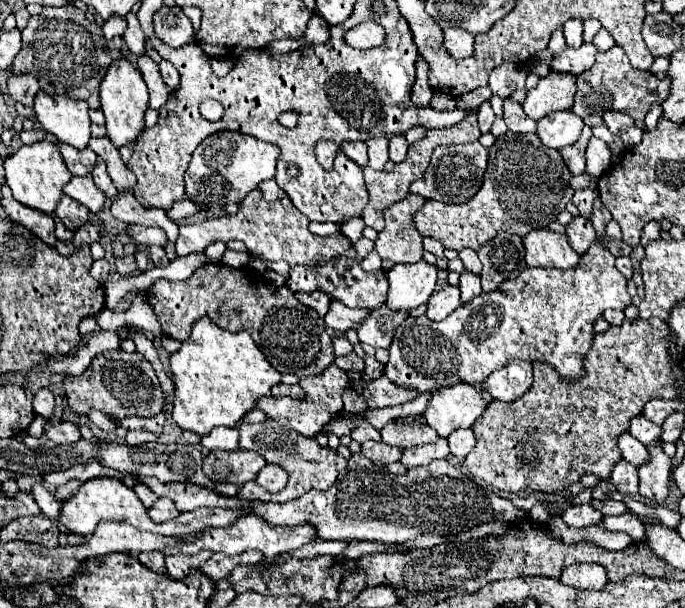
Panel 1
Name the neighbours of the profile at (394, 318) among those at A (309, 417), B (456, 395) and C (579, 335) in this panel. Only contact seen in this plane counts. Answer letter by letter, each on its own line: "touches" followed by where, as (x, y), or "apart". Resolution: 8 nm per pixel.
A: apart
B: apart
C: touches (394, 332)

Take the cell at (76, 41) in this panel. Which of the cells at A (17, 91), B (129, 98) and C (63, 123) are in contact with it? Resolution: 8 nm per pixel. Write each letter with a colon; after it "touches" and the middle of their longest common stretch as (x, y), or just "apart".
A: touches (30, 73)
B: touches (102, 80)
C: touches (67, 96)

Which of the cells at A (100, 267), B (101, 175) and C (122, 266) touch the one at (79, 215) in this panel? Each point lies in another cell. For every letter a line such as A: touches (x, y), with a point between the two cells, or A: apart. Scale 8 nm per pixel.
A: apart
B: apart
C: apart

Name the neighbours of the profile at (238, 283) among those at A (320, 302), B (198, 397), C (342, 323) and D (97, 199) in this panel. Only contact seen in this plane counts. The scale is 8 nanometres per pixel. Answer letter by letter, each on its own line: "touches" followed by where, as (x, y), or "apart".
A: touches (308, 306)
B: touches (234, 332)
C: touches (326, 326)
D: apart

